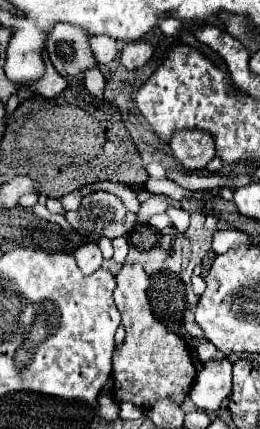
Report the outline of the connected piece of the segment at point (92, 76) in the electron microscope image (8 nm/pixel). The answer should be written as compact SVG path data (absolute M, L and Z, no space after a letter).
M91 68L87 74L85 74L85 88L89 90L89 94L99 102L103 104L105 102L105 78L101 76L99 68Z

